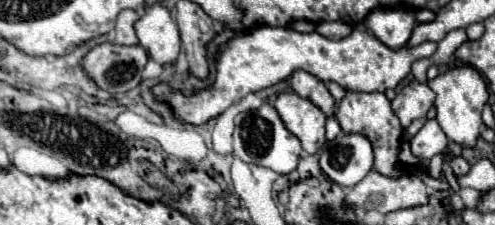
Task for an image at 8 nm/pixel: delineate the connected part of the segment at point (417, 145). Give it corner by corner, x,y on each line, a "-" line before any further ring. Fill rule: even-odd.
426,120
424,126
420,128
420,132
416,136
412,136
410,150
416,158
430,160
432,156
444,152
446,144
448,144
448,138
442,132
442,128
438,126
438,122
436,120

